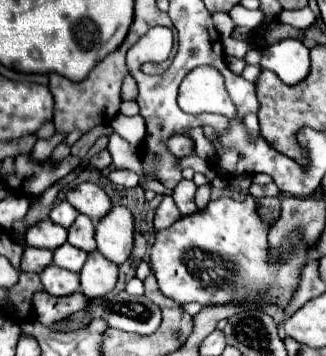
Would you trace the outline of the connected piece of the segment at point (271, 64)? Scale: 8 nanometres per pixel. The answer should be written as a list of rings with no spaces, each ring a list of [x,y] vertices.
[[[285,38],[263,48],[261,68],[275,72],[285,84],[297,84],[309,74],[309,48],[295,38]]]

